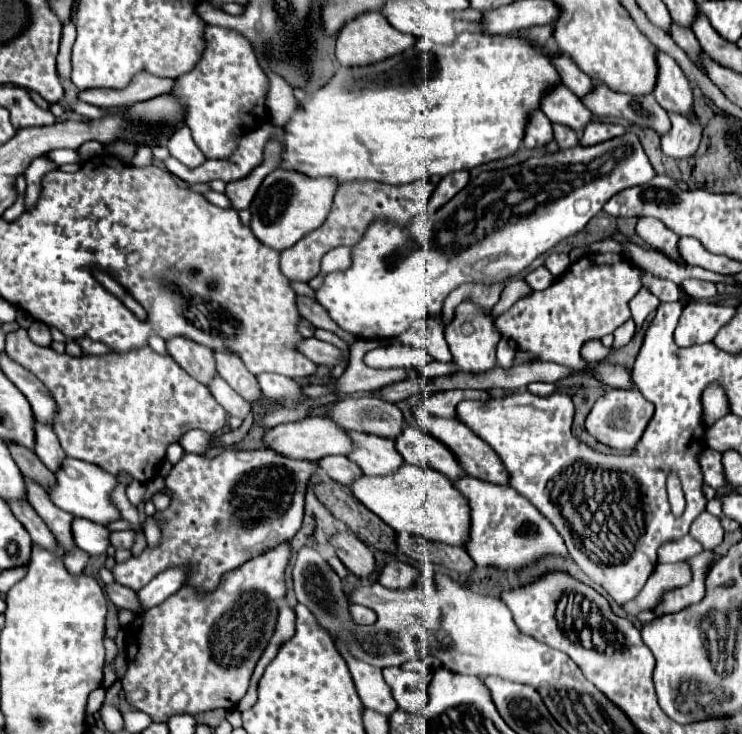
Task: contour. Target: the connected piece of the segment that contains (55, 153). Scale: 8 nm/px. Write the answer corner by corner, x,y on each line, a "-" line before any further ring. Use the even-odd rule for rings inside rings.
51,150
51,152
45,154
45,156
47,156
51,162
57,162
57,166
79,162
79,154
77,154
77,150

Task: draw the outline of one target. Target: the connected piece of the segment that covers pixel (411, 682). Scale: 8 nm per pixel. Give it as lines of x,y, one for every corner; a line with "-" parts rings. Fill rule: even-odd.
389,666
383,670
383,678
391,686
393,698
401,710
409,714
417,714
429,702
429,694
427,694
427,686
431,680
429,674
405,672
399,666

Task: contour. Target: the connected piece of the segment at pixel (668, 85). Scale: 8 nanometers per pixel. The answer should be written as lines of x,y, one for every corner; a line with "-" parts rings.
659,52
657,62
659,62
659,78
653,90
653,96
657,98
657,102
667,112
679,112
689,118
697,118
691,82
685,78
683,70
665,52

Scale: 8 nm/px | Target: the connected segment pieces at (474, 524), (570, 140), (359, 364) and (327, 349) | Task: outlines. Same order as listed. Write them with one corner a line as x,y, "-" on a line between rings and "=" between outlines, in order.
465,476
455,482
471,506
471,530
467,552
477,566
497,568
497,570
523,570
545,556
569,558
567,546
555,526
521,494
509,486
497,486
481,482
477,478
=
553,124
553,130
555,130
555,140
557,140
559,148
573,148
579,144
579,136
573,130
569,130
567,126
=
359,340
357,344
351,346
351,360
349,360
349,366
343,372
343,376
337,380
337,392
351,394
351,392
363,392
363,390
379,390
379,388
389,386
397,380
419,376
417,370
375,370
375,368
369,368
363,362
363,356
365,356
365,352
369,352
377,346
385,346
385,341
=
307,338
301,342
301,352
313,360
315,364
321,364
321,366
329,366
329,368
335,368
343,362
343,350
329,344
329,342
321,342
317,338

